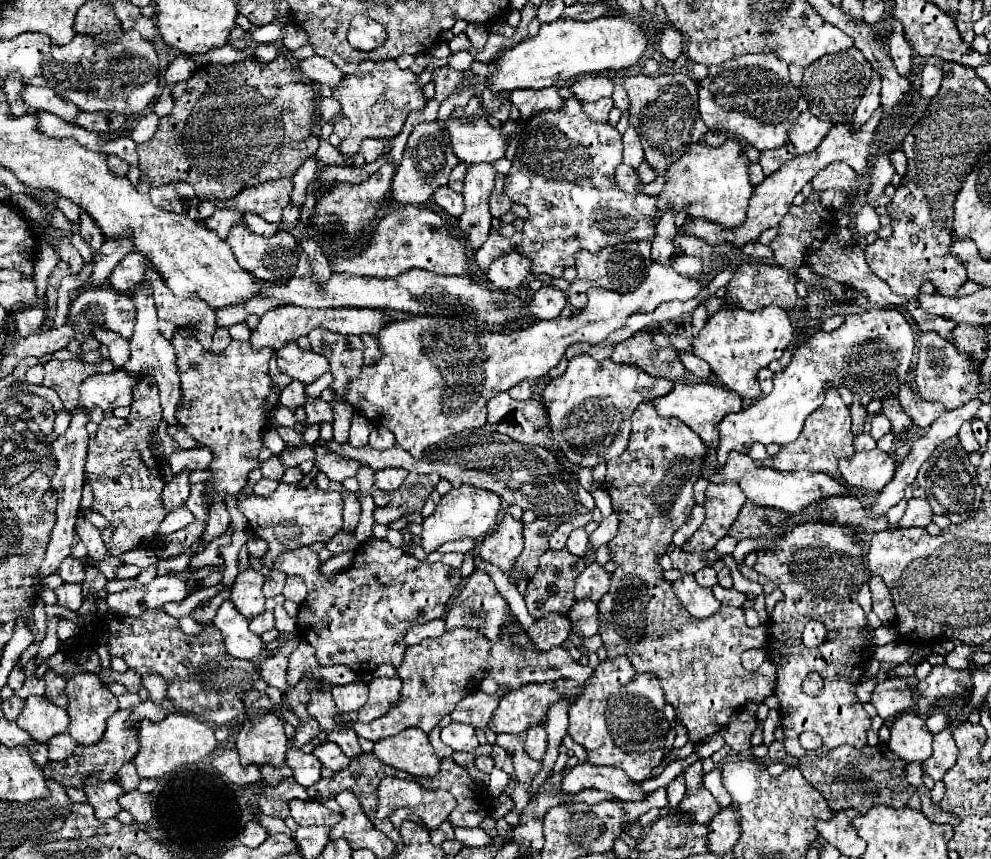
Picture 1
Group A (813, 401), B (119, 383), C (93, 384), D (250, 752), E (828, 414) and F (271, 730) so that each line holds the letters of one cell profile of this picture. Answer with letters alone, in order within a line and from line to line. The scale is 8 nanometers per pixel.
A
B C
D F
E

